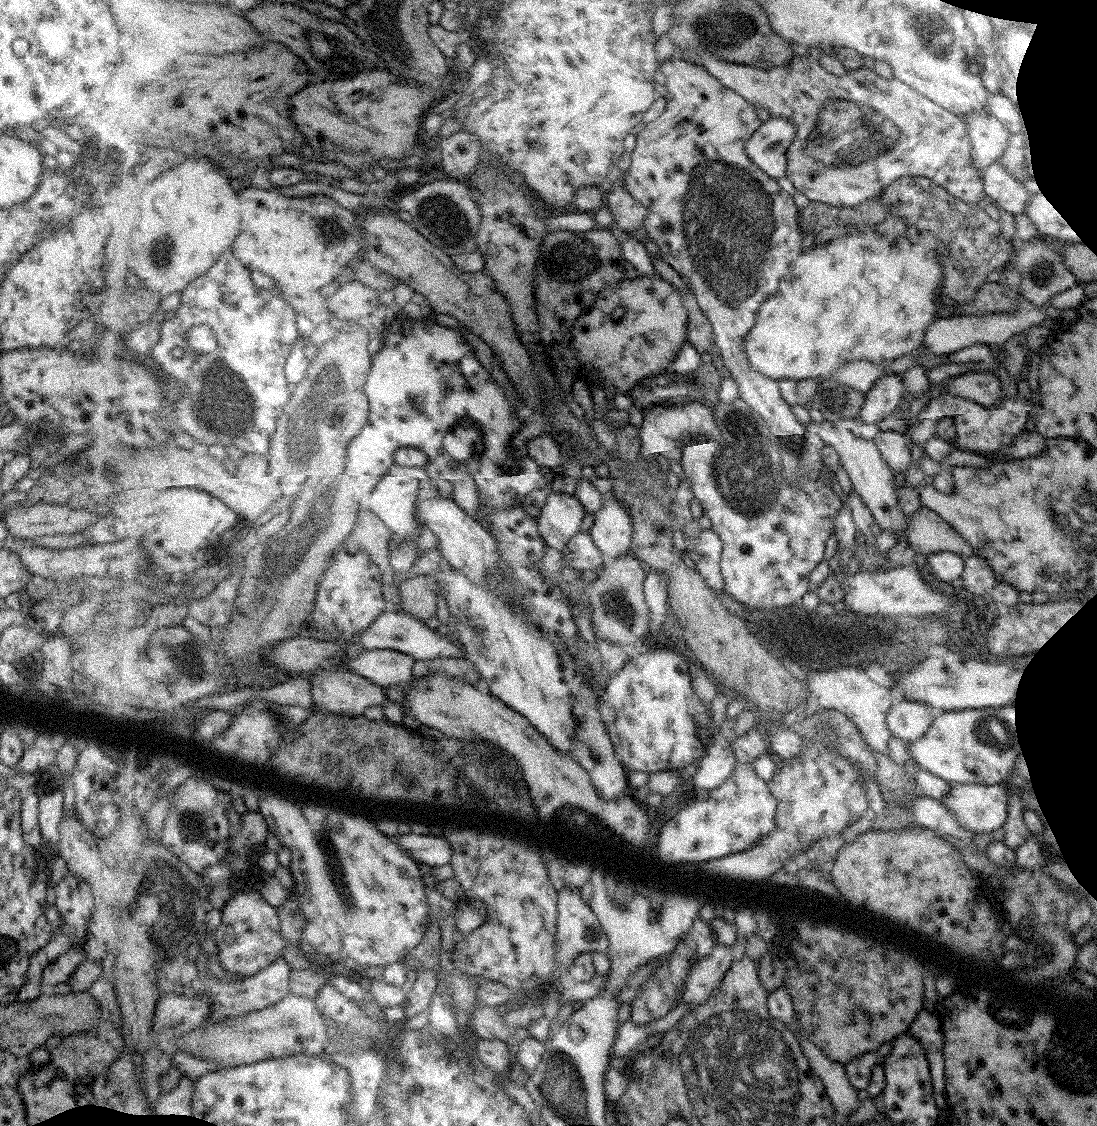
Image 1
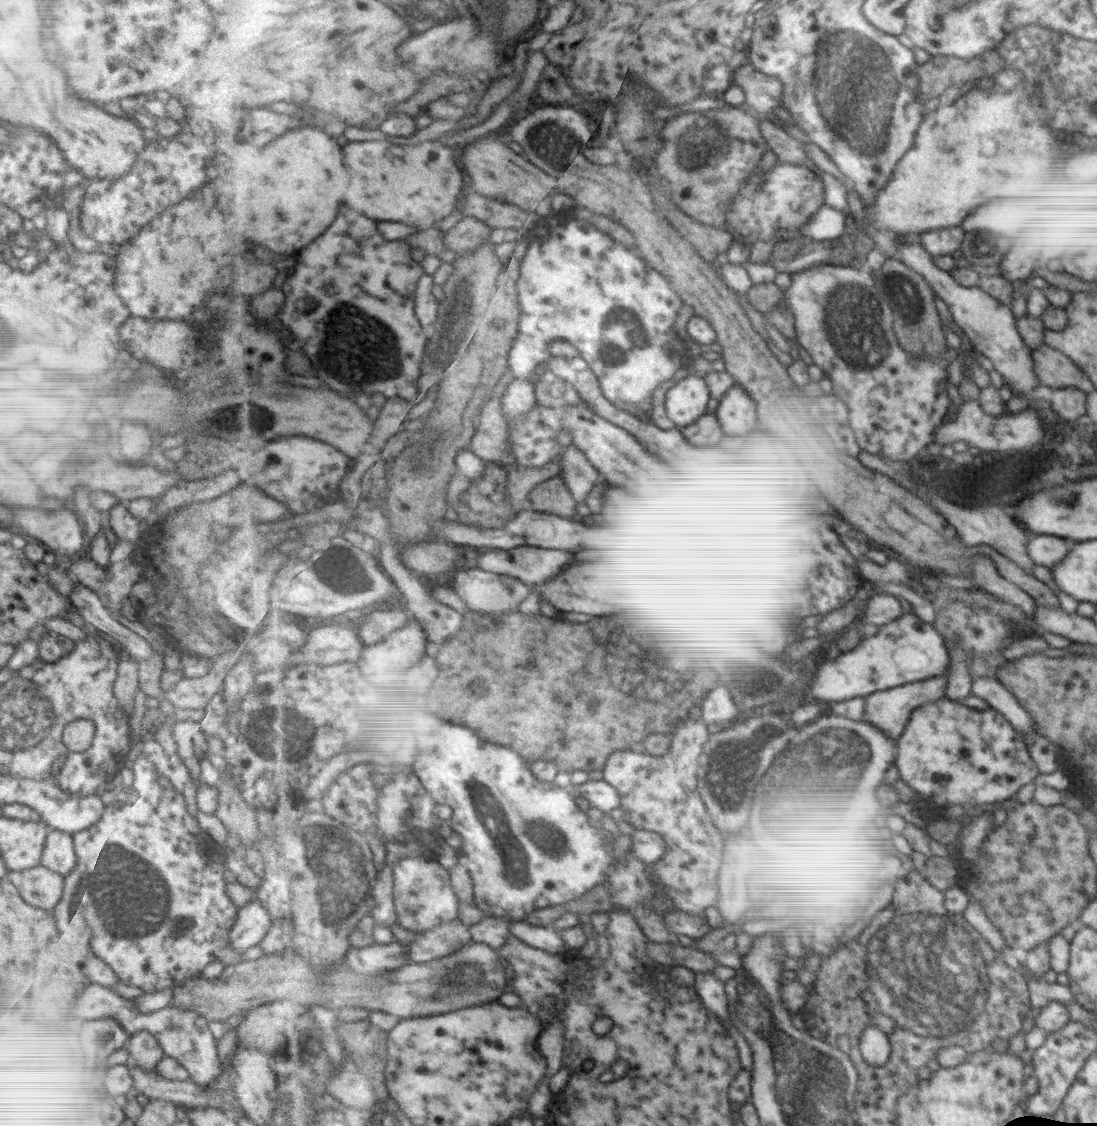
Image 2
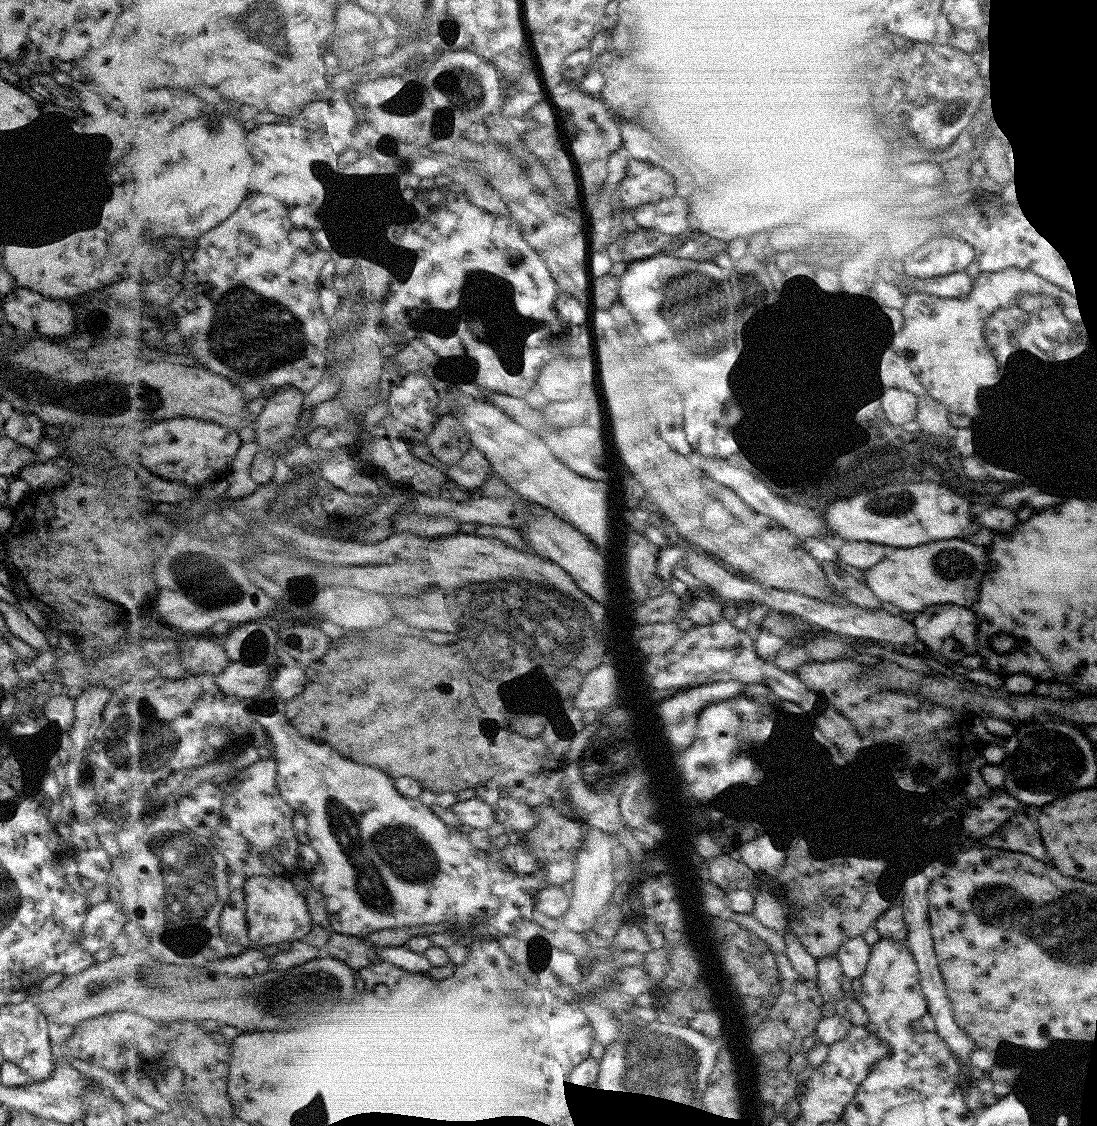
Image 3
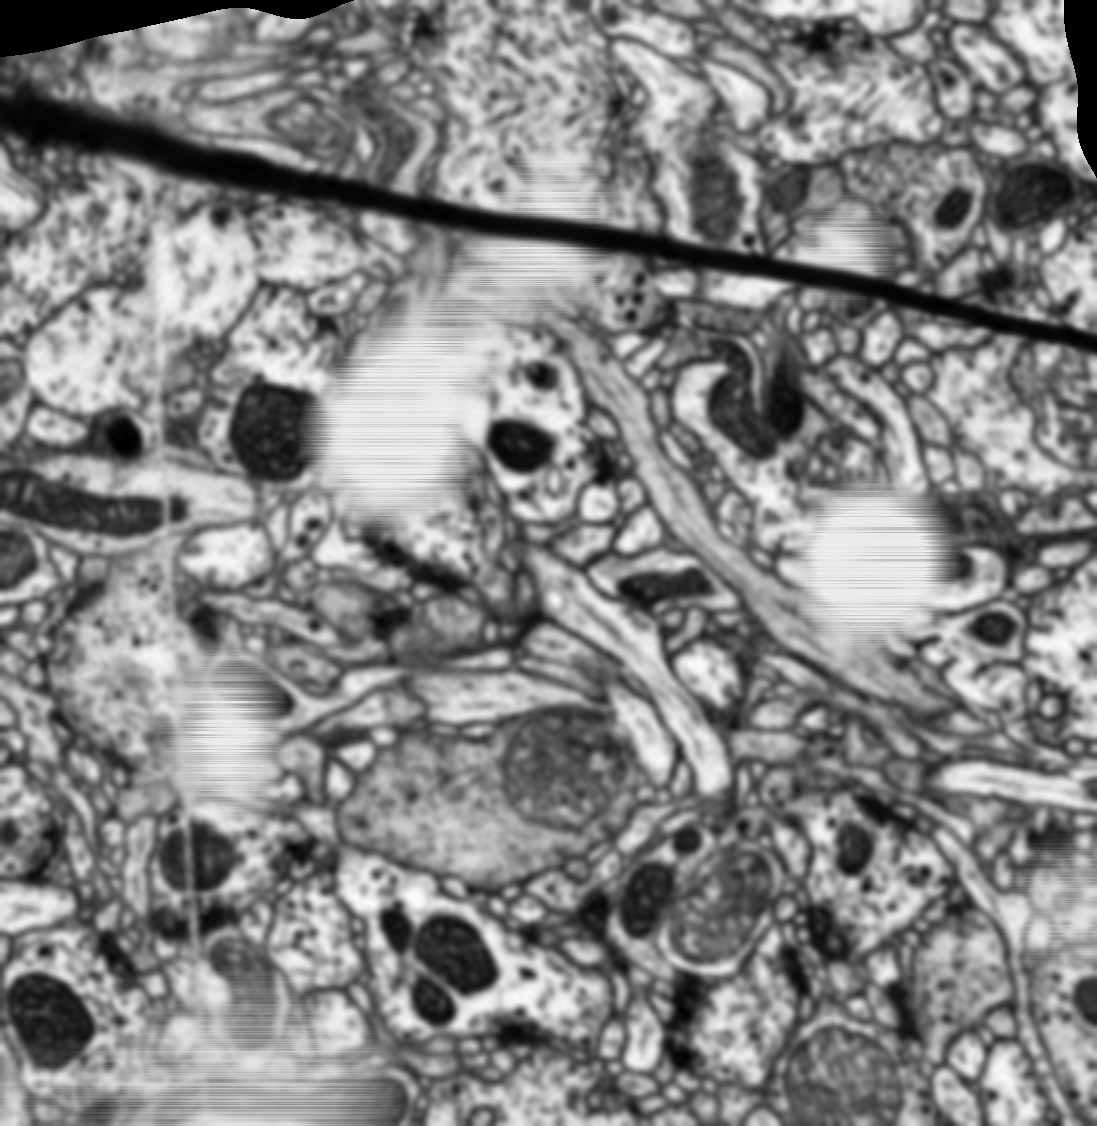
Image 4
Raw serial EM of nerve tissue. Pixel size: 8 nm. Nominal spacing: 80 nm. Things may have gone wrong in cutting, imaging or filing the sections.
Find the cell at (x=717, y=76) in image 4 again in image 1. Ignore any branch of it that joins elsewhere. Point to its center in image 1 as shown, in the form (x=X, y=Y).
(x=767, y=148)

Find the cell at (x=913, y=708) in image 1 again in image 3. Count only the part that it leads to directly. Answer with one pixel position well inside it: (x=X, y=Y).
(x=860, y=555)

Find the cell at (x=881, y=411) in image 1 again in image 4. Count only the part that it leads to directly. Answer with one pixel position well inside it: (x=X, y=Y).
(x=880, y=340)

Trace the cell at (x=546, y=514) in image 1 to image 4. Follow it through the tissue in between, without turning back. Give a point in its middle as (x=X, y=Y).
(x=601, y=503)

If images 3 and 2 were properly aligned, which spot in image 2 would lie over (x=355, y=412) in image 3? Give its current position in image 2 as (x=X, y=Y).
(x=477, y=395)

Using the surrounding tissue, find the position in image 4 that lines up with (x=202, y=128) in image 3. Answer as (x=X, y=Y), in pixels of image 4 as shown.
(x=213, y=210)

